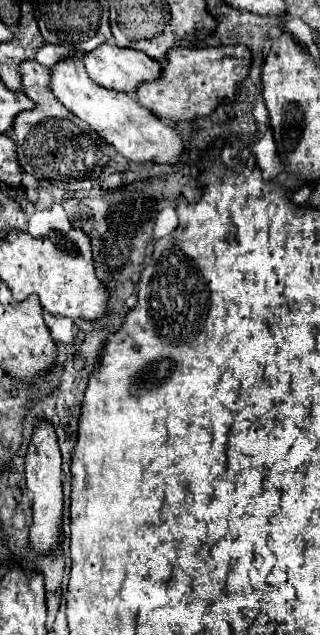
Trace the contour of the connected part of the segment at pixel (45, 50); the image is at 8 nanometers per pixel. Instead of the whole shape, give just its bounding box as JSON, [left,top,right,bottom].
[34,43,72,67]

